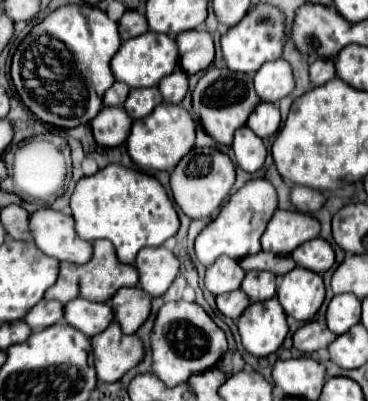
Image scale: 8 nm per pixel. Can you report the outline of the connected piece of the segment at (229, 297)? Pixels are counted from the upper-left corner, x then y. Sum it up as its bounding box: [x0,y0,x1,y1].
[217,289,249,319]

